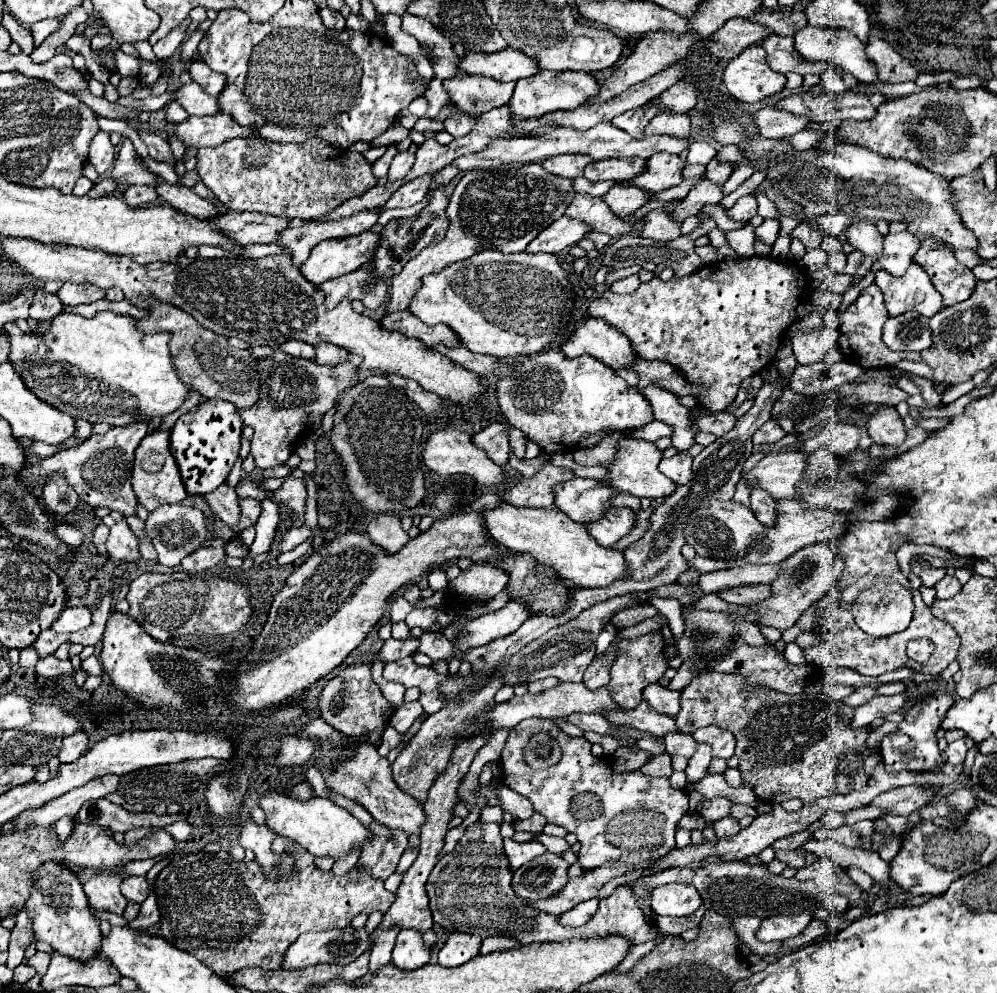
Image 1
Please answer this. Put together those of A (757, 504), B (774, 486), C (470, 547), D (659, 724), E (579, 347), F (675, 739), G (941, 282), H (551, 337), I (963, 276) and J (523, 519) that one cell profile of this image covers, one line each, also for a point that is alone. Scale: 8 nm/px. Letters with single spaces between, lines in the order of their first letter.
A
B
C
D
E
F
G I
H
J

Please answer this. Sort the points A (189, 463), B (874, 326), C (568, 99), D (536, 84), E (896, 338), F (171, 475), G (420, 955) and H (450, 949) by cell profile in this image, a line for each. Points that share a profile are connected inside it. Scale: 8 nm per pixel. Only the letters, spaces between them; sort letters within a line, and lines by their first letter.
A
B
C D
E
F
G
H

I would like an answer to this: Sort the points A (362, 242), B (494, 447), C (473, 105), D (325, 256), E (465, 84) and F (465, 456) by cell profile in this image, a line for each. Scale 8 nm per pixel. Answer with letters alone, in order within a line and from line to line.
A D
B
C E
F

